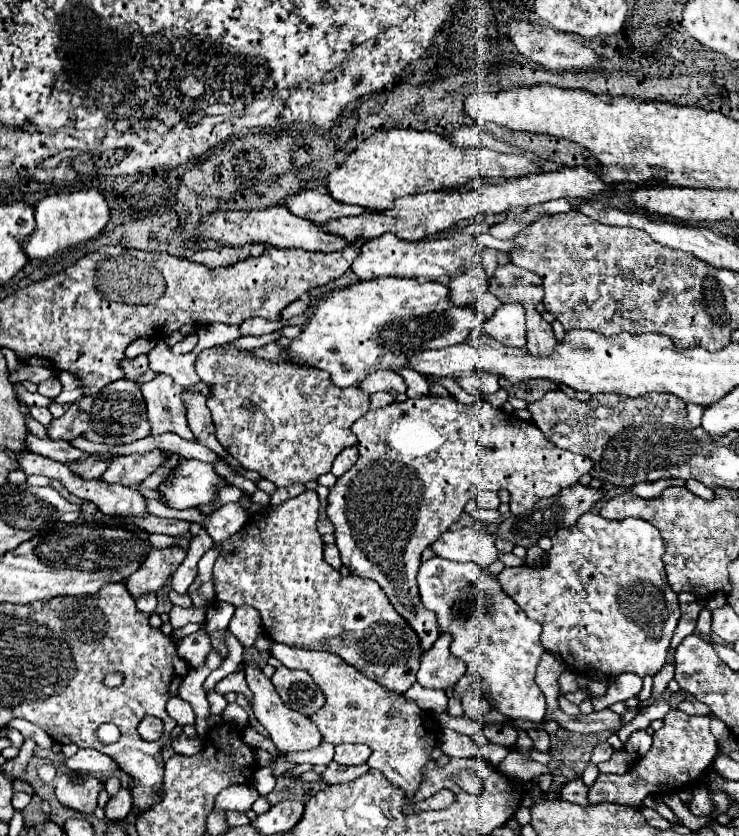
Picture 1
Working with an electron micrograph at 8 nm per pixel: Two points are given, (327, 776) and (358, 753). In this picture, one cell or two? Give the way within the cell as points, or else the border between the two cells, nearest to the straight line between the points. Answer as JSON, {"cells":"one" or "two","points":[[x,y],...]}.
{"cells":"two","points":[[333,761],[336,762],[336,764],[345,767],[359,766],[360,764],[367,763]]}

